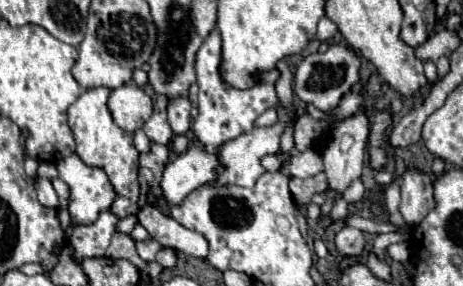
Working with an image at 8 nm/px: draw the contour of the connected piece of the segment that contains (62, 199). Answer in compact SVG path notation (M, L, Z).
M53 179L51 183L53 183L53 187L55 187L57 195L59 195L59 207L67 207L67 201L69 201L69 187L67 187L61 179Z

